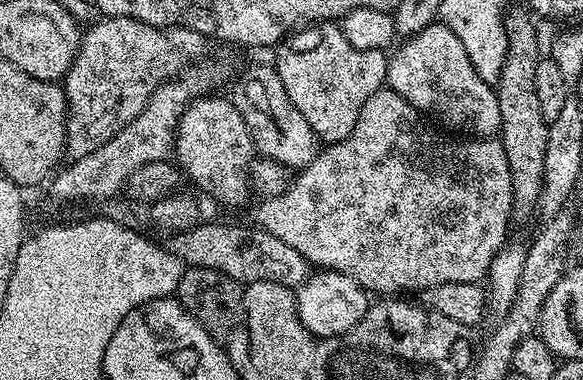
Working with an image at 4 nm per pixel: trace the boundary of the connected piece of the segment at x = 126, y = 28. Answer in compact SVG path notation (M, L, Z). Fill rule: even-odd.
M103 17L89 31L82 35L82 42L78 46L78 55L75 56L70 71L64 79L66 91L66 154L71 159L80 156L88 156L88 152L96 152L100 144L108 144L120 128L124 128L148 104L152 92L160 88L170 78L175 78L181 70L197 63L198 58L206 50L207 39L200 32L180 28L179 26L153 26L144 24L140 20L131 18L107 18Z

